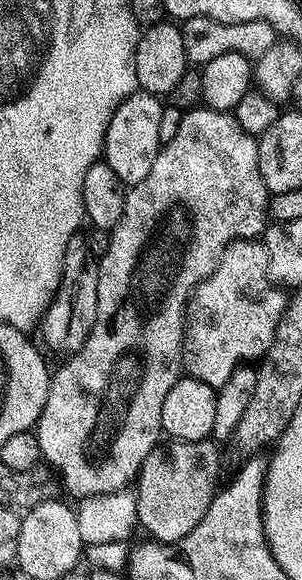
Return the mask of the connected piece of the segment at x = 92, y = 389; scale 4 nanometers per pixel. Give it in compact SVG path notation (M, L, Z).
M195 108L181 113L178 133L174 140L163 143L150 168L150 173L144 177L137 186L127 187L124 195L124 215L122 220L113 228L110 234L110 250L99 258L100 271L98 272L98 312L94 320L92 331L89 332L84 347L75 351L60 367L55 367L48 383L48 395L46 404L40 413L40 420L34 427L34 433L40 453L58 468L62 486L76 497L83 500L94 494L112 494L125 489L124 486L133 481L140 473L142 460L150 456L150 452L158 445L162 438L162 400L170 393L170 388L182 377L182 363L184 361L184 319L188 299L192 297L192 291L202 281L210 277L214 268L218 268L218 260L224 255L224 249L233 240L256 240L263 235L266 229L266 213L268 210L269 192L262 180L262 172L258 168L257 139L248 134L238 124L235 113L222 110L209 110L207 108Z

